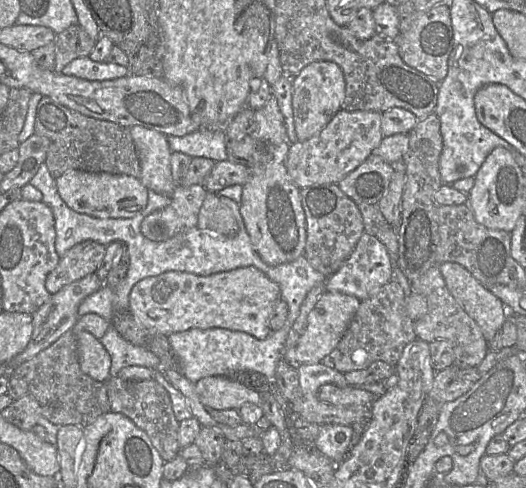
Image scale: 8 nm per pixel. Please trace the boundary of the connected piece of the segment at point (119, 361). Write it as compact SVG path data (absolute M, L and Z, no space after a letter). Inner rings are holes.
M112 325L99 340L111 357L110 378L117 376L120 370L129 366L146 367L154 370L154 373L157 372L158 357L126 341Z

